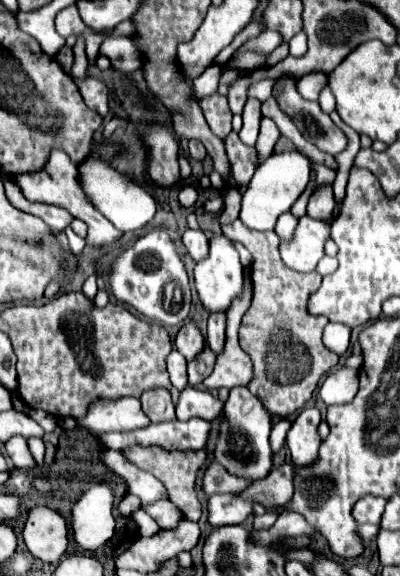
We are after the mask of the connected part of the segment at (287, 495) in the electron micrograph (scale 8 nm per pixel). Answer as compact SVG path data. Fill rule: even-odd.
M282 463L280 467L272 469L272 473L262 479L252 483L248 489L244 489L240 495L250 498L254 502L264 505L266 513L254 519L254 529L268 529L276 523L276 507L284 507L290 503L292 493L294 493L294 465L292 463Z

